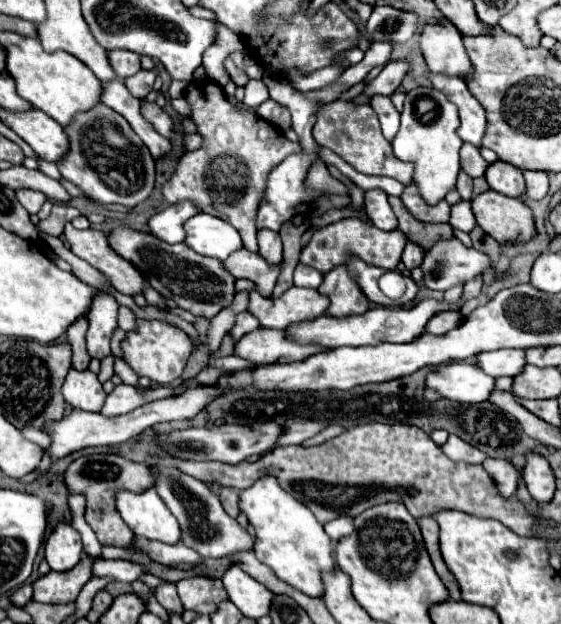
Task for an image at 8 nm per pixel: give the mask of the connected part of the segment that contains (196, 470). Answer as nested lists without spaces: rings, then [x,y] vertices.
[[[370,422],[346,430],[320,446],[276,446],[256,462],[224,464],[224,462],[178,462],[182,472],[202,480],[218,480],[228,488],[248,488],[262,474],[278,476],[282,488],[306,504],[322,522],[338,516],[358,516],[370,506],[402,500],[414,518],[432,516],[440,510],[462,510],[480,518],[494,518],[508,526],[518,536],[530,536],[534,516],[518,512],[516,500],[506,500],[490,482],[482,466],[458,464],[440,452],[426,432],[408,424]]]

